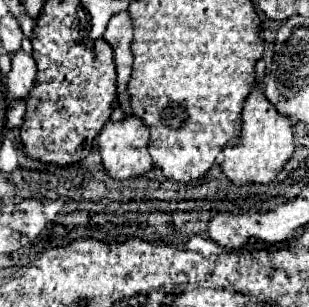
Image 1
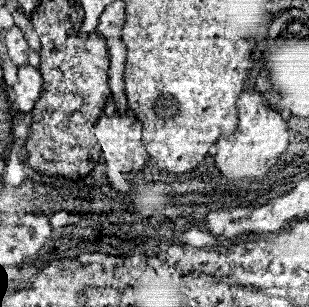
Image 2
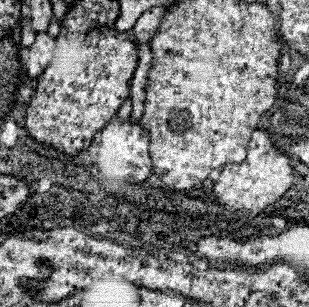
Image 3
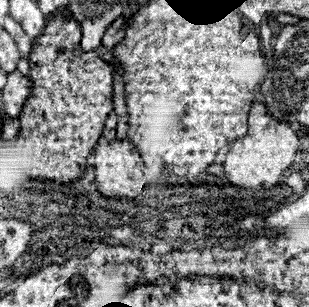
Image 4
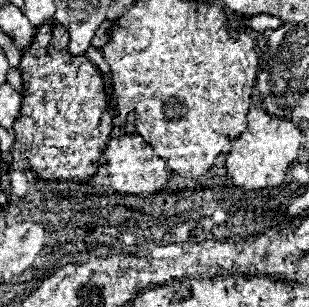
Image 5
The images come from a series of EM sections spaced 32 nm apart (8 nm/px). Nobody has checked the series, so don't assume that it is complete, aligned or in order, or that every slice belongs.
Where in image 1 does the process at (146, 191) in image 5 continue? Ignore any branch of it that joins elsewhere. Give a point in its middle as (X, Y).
(123, 144)

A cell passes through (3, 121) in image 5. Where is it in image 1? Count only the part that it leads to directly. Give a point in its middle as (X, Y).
(21, 79)

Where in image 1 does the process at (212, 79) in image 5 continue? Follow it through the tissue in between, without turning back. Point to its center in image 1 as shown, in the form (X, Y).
(196, 42)

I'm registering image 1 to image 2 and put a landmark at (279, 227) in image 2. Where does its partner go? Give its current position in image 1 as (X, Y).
(285, 236)

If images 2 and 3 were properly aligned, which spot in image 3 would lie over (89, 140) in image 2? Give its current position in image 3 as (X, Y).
(90, 115)

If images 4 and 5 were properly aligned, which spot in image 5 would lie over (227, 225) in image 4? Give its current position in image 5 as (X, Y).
(235, 222)

